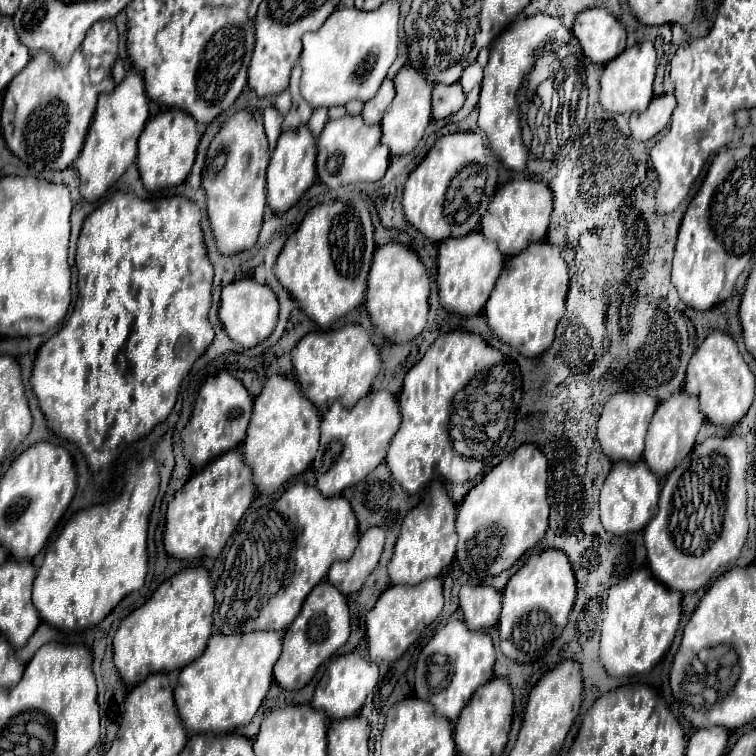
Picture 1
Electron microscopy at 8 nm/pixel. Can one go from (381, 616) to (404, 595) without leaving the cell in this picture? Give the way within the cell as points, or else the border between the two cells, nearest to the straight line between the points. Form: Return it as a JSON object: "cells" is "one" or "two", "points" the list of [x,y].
{"cells":"one","points":[[382,607]]}

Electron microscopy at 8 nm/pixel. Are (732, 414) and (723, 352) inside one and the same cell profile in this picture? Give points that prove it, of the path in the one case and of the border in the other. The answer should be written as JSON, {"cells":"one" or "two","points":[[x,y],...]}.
{"cells":"one","points":[[723,380]]}

